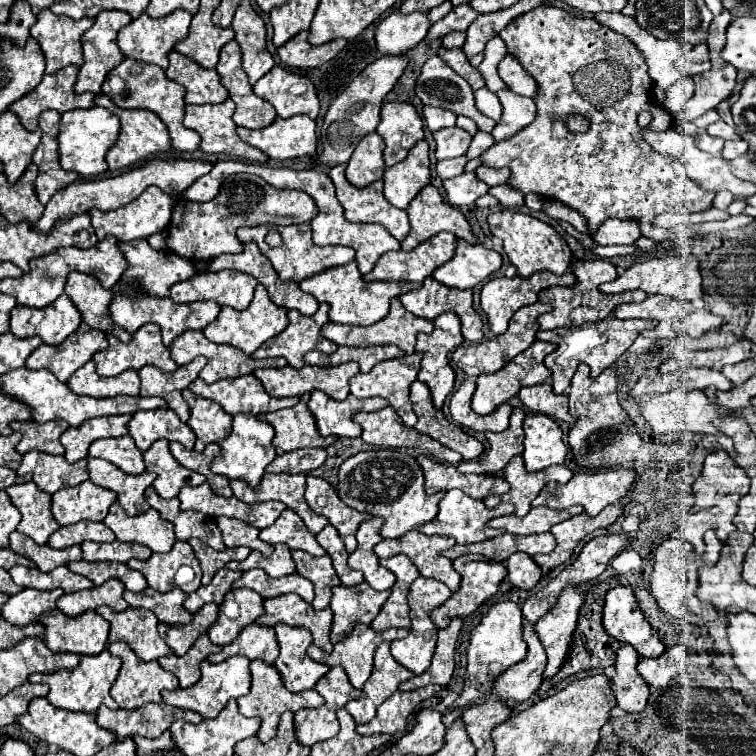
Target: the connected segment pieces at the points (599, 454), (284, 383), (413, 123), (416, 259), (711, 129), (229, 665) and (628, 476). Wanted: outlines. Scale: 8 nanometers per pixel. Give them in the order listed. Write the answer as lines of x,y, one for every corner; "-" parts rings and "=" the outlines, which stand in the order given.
579,365
569,387
569,413
577,417
573,429
569,431
569,445
573,449
575,463
585,469
613,469
623,463
633,461
667,461
663,459
661,445
645,443
633,421
627,417
617,401
617,379
613,369
605,369
597,379
589,377
589,367
=
355,361
349,363
341,363
337,367
313,367
313,365
305,365
301,369
295,367
283,367
283,369
255,369
253,375
263,383
265,391
269,393
269,397
291,397
291,395
303,395
307,391
323,391
327,393
331,399
343,401
349,395
349,379
353,375
359,373
359,365
=
385,101
381,107
381,123
377,133
385,139
383,161
391,167
401,163
409,149
423,139
423,123
413,105
=
437,233
435,237
427,239
425,243
421,243
419,247
415,247
413,251
389,251
385,253
377,265
373,267
373,271
369,271
367,275
363,275
363,279
367,283
371,281
423,281
425,277
429,277
437,267
441,267
441,263
447,263
453,253
457,249
457,237
453,233
=
717,121
717,123
709,125
707,133
713,137
721,137
721,139
741,139
739,133
733,127
729,127
725,121
=
231,657
223,663
209,663
207,659
201,661
201,679
197,681
197,685
187,687
187,689
175,689
175,691
163,691
163,701
167,705
173,707
181,707
181,709
191,709
197,711
201,717
205,719
215,719
221,709
227,705
229,699
247,695
251,687
251,673
249,673
249,659
247,657
=
631,469
599,471
599,473
577,473
565,485
561,485
561,483
549,483
549,485
545,485
545,489
541,489
541,493
537,495
537,499
533,501
533,507
545,505
549,509
569,509
571,505
581,505
585,509
585,513
593,517
593,515
601,513
607,505
613,505
619,499
623,499
625,493
627,493
627,489
631,487
633,479
635,479
635,471
631,471

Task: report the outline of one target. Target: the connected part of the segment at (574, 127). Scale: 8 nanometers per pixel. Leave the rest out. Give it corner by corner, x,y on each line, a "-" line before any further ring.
569,115
565,125
571,133
585,133
589,129
589,119
583,115

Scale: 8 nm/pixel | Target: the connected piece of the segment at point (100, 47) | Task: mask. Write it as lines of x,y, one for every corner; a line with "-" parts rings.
101,11
93,23
93,27
81,37
83,41
83,57
85,57
85,63
81,65
81,71
79,71
79,79
75,83
75,93
85,93
85,91
91,91
91,93
101,93
101,85
103,81
107,79
109,71
115,69
123,59
125,55
121,53
119,45
117,45
117,33
121,27
129,25
131,23
131,15
125,13
125,11

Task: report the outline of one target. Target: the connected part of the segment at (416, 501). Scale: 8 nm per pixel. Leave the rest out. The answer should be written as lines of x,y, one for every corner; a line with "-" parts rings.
397,449
361,451
343,461
343,465
339,467
337,493
345,505
361,513
383,517
385,523
381,527
381,537
401,537
413,527
431,521
437,515
439,501
445,495
444,491
425,495
421,465
415,457

